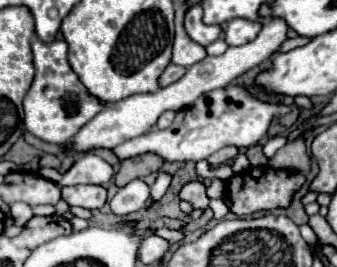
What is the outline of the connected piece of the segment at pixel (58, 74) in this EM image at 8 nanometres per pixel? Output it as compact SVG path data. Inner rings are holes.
M36 39L32 43L32 53L36 75L24 97L24 127L46 143L62 145L70 141L94 115L98 115L104 109L104 103L94 97L72 71L68 63L68 43L64 39L48 45Z

